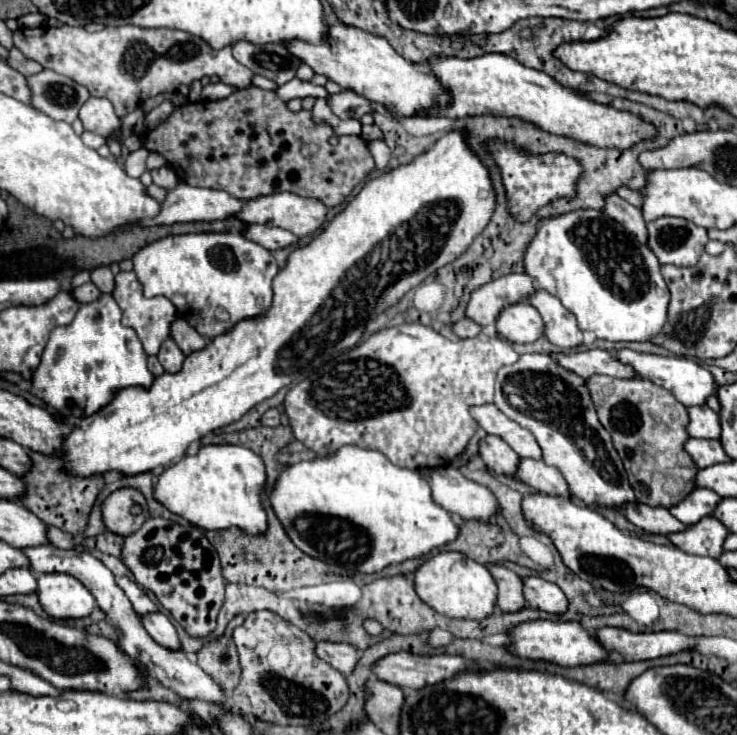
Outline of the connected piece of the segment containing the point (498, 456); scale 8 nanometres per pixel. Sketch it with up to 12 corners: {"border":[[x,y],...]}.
{"border":[[499,438],[479,442],[479,458],[495,474],[513,476],[519,456]]}

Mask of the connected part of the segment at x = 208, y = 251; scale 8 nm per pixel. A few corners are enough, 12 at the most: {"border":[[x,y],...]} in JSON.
{"border":[[231,232],[159,238],[135,252],[165,296],[215,338],[271,306],[279,266]]}

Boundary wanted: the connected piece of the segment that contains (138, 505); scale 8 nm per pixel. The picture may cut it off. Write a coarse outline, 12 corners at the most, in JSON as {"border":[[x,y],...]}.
{"border":[[119,488],[101,504],[109,532],[129,536],[149,516],[135,488]]}

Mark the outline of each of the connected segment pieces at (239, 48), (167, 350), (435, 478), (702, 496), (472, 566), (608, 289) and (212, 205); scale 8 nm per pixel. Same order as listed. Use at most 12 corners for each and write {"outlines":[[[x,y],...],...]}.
{"outlines":[[[233,44],[233,56],[277,84],[301,64],[283,44]],[[171,338],[159,350],[165,372],[179,372],[185,354]],[[453,466],[433,470],[435,504],[463,520],[499,512],[493,492]],[[695,488],[669,512],[691,526],[711,512],[721,498]],[[439,552],[413,572],[443,616],[481,620],[497,586],[483,564]],[[601,210],[539,218],[525,274],[597,338],[667,320],[657,256]],[[181,182],[161,202],[155,218],[135,224],[157,226],[223,220],[243,200],[223,190]]]}

